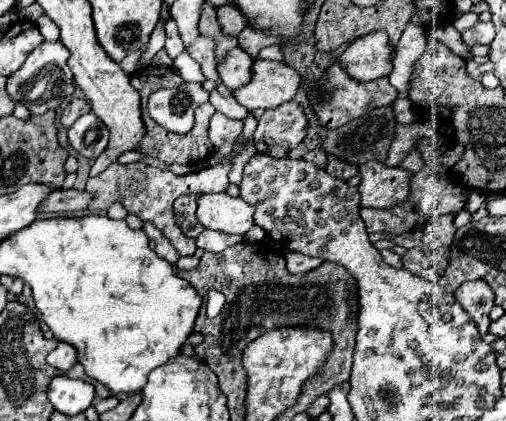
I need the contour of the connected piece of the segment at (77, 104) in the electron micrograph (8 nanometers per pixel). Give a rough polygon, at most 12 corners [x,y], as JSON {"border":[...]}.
{"border":[[73,98],[61,114],[69,128],[81,114],[91,112],[85,98]]}

